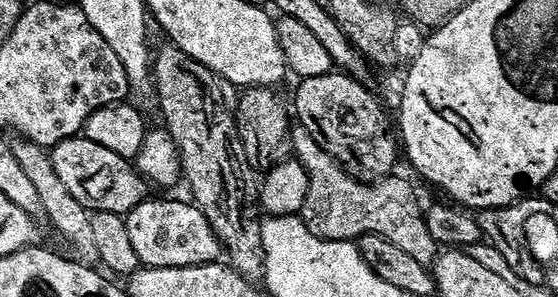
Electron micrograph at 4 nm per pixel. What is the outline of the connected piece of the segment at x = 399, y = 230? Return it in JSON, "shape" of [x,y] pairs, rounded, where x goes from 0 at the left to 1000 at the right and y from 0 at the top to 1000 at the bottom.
{"shape":[[[529,418],[523,434],[523,515],[552,576],[552,670],[538,721],[541,744],[575,811],[631,811],[659,788],[681,791],[695,818],[710,818],[746,886],[776,896],[789,852],[767,778],[758,694],[749,694],[742,636],[713,589],[686,596],[683,609],[658,616],[629,596],[595,522],[582,515],[552,455],[545,424]]]}

